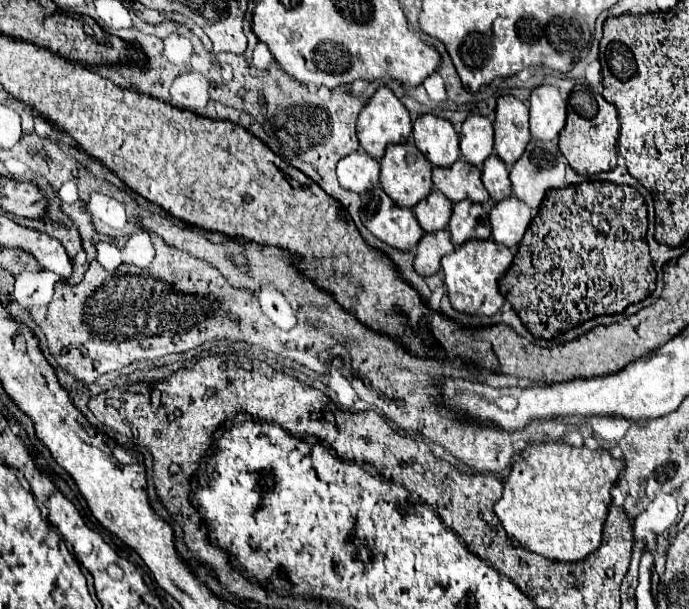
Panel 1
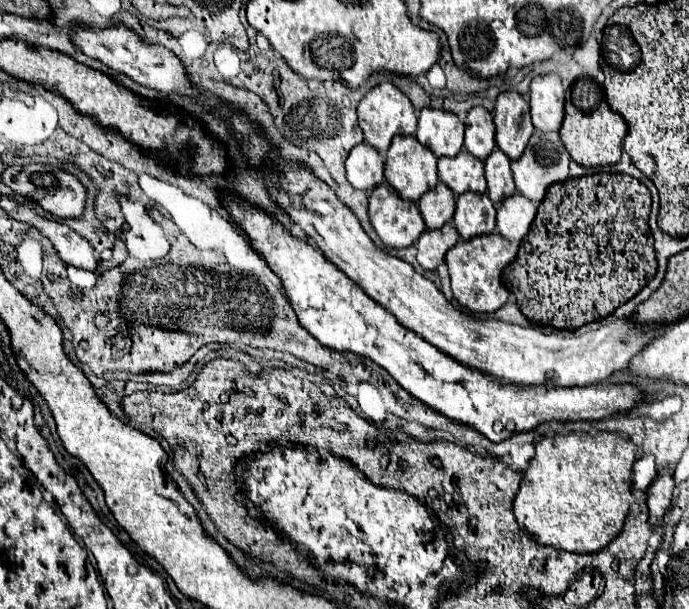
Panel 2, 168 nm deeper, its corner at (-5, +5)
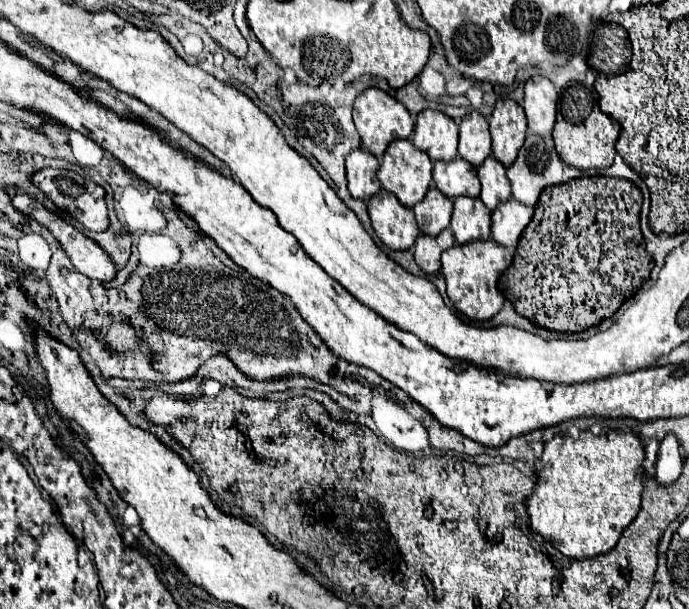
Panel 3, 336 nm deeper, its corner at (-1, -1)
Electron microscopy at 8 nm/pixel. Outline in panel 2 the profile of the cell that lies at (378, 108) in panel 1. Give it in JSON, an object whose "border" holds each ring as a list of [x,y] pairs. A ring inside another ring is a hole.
{"border":[[[390,81],[376,85],[366,93],[366,97],[358,105],[358,121],[364,131],[364,141],[378,149],[378,153],[386,153],[394,135],[412,135],[416,131],[416,111],[410,99],[398,91]]]}

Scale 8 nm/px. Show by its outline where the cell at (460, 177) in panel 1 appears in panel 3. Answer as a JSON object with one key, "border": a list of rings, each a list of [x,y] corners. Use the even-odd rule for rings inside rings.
{"border":[[[462,157],[454,161],[436,161],[434,163],[434,183],[446,197],[478,197],[480,181],[476,175],[476,167],[466,163]]]}

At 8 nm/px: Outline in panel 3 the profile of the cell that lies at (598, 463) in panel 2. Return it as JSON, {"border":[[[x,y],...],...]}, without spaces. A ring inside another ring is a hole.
{"border":[[[582,431],[578,439],[570,435],[556,435],[544,443],[542,469],[538,471],[538,483],[534,495],[526,501],[532,529],[540,533],[566,557],[596,557],[616,547],[622,531],[634,521],[640,511],[640,499],[644,489],[644,445],[634,431],[604,431],[594,435]]]}

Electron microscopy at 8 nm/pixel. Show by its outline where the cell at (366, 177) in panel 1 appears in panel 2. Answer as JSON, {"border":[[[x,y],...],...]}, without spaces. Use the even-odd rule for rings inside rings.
{"border":[[[368,143],[356,145],[346,157],[346,177],[354,189],[372,191],[384,181],[384,157]]]}

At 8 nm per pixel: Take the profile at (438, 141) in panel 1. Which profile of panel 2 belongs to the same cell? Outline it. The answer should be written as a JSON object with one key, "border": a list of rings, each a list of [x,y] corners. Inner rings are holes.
{"border":[[[426,107],[420,111],[416,139],[430,147],[436,157],[454,157],[462,149],[464,125],[450,111]]]}

